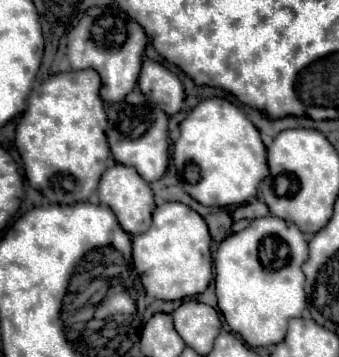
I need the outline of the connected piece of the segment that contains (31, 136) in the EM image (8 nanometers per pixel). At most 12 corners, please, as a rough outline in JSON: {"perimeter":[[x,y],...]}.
{"perimeter":[[96,72],[50,76],[16,126],[26,178],[86,202],[111,157]]}

